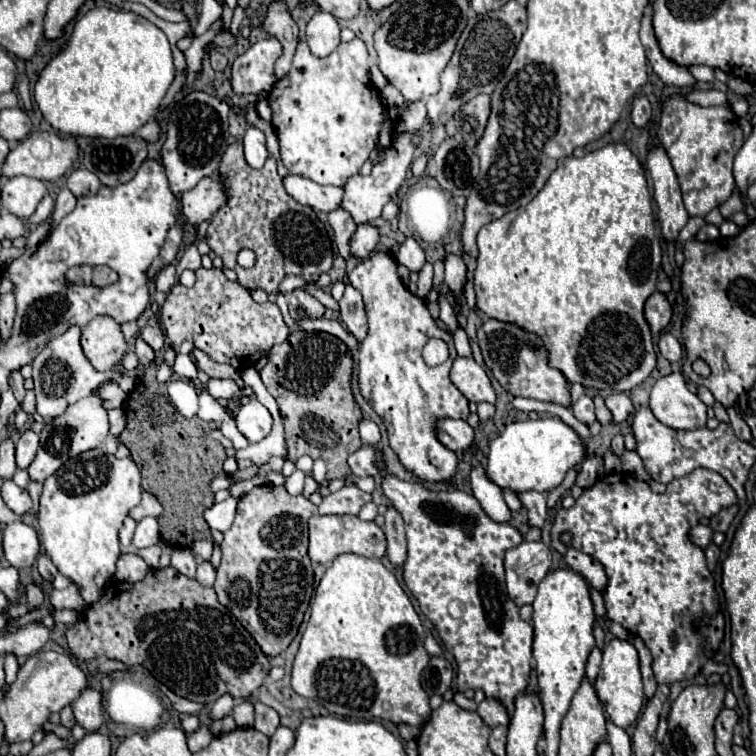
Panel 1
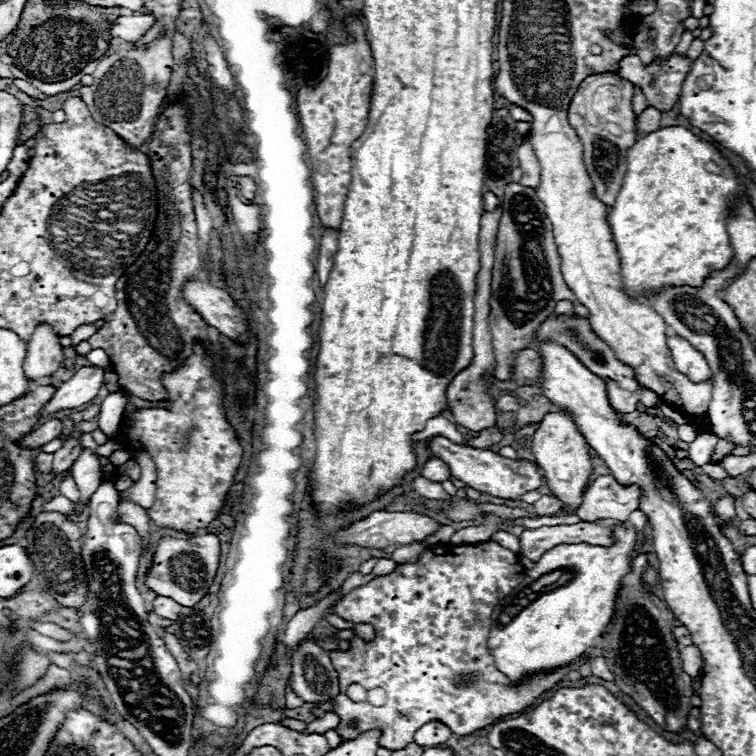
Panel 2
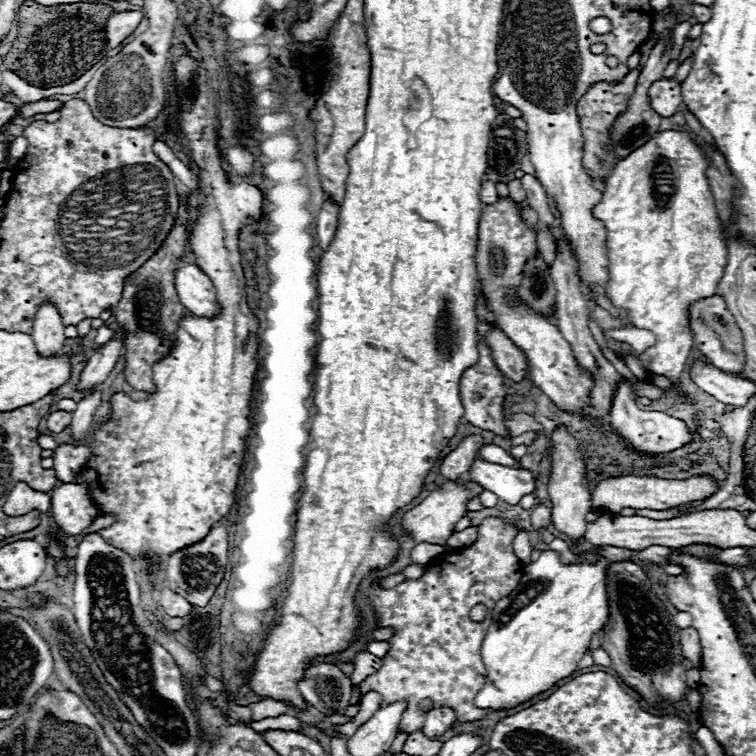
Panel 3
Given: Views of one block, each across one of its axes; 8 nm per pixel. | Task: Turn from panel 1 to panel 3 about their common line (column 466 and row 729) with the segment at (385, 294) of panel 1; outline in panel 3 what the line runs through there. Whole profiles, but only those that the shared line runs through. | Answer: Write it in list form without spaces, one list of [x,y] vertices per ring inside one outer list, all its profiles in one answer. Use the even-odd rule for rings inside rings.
[[[484,518],[478,540],[472,546],[446,552],[438,560],[432,560],[422,578],[404,580],[390,590],[378,586],[370,588],[368,598],[380,626],[396,628],[396,634],[388,640],[390,652],[382,658],[382,668],[368,676],[358,686],[358,692],[364,696],[376,690],[384,696],[384,704],[406,698],[408,708],[402,716],[400,730],[412,734],[424,726],[426,712],[418,710],[418,702],[424,698],[430,698],[434,708],[448,704],[462,722],[480,720],[488,714],[488,710],[474,706],[474,696],[486,682],[486,670],[480,658],[486,622],[472,622],[470,610],[476,604],[494,608],[494,604],[508,596],[522,580],[524,564],[512,550],[512,540],[518,532],[516,526],[504,524],[502,518]]]

